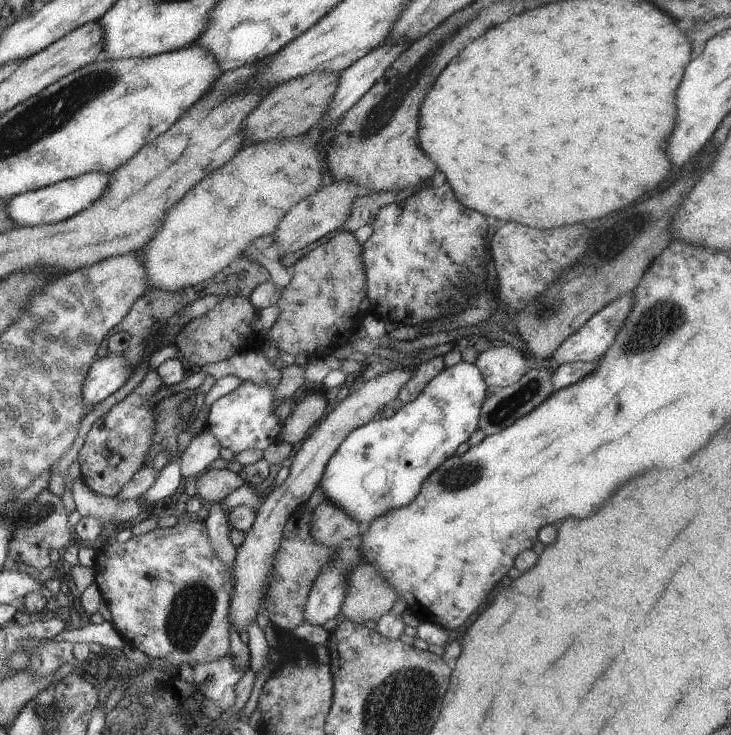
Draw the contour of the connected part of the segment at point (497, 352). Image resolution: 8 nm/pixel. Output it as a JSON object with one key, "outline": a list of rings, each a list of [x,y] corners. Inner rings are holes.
{"outline":[[[506,343],[479,352],[475,364],[489,387],[506,387],[520,380],[531,368],[528,357]]]}

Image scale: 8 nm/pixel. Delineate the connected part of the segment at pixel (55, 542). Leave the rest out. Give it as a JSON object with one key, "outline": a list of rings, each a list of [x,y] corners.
{"outline":[[[49,488],[43,490],[24,506],[24,512],[12,522],[12,542],[8,546],[8,558],[18,564],[32,566],[42,571],[50,565],[50,550],[60,550],[70,542],[73,529],[68,525],[68,514],[62,497],[56,496]]]}

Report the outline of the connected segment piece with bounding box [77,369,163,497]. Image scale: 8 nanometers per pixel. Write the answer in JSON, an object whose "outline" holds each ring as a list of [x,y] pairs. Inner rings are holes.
{"outline":[[[150,369],[122,401],[94,422],[87,433],[77,461],[81,466],[82,480],[96,494],[118,496],[118,492],[132,480],[132,476],[145,466],[144,460],[156,432],[156,403],[152,404],[152,397],[162,388],[162,383],[157,370]]]}

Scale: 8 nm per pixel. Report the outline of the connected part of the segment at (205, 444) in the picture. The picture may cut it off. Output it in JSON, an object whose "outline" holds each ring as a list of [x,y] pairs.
{"outline":[[[207,430],[196,435],[180,458],[181,478],[197,478],[220,456],[222,444]]]}

